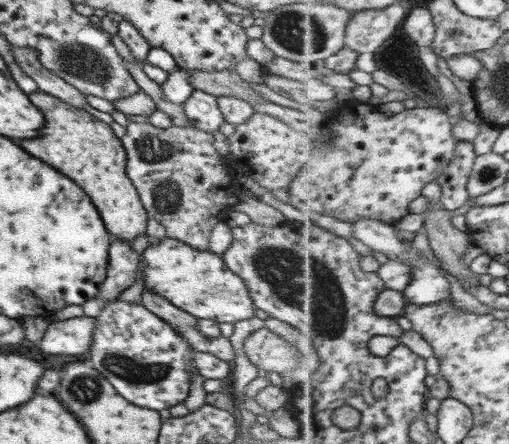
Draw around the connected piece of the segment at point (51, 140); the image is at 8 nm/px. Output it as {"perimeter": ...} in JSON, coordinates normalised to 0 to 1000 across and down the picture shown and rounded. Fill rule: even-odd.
{"perimeter":[[[61,207],[53,221],[77,243],[77,252],[84,252],[88,279],[77,306],[61,315],[37,315],[33,324],[61,351],[84,360],[143,405],[151,419],[159,419],[159,428],[191,468],[214,527],[250,543],[285,527],[287,473],[246,392],[248,345],[216,284],[163,245],[147,243],[86,207]]]}

